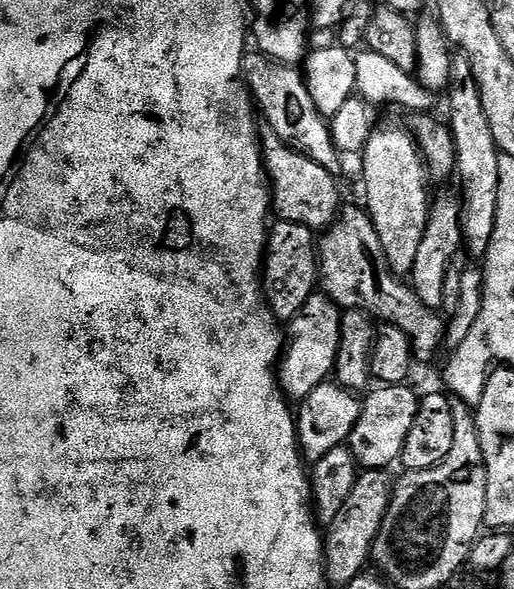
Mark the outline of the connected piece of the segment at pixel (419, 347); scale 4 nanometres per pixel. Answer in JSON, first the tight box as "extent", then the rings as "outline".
{"extent":[318,206,446,364],"outline":[[[345,206],[337,220],[323,232],[318,243],[320,256],[320,282],[323,294],[329,295],[341,309],[350,311],[366,311],[369,315],[385,323],[398,325],[402,333],[412,340],[414,359],[417,364],[432,363],[436,354],[444,347],[444,329],[446,319],[440,311],[430,309],[430,305],[422,305],[418,293],[401,276],[396,275],[386,261],[386,253],[382,253],[382,241],[378,241],[378,229],[374,229],[372,218],[367,210]]]}

